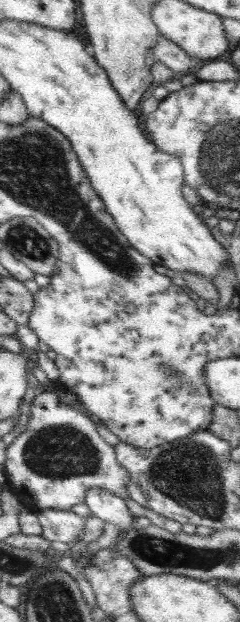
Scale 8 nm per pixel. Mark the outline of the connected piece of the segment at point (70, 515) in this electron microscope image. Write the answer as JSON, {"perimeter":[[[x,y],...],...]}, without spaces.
{"perimeter":[[[47,508],[37,510],[42,527],[41,537],[52,541],[61,541],[72,545],[78,535],[83,535],[85,520],[83,516],[67,508]]]}

